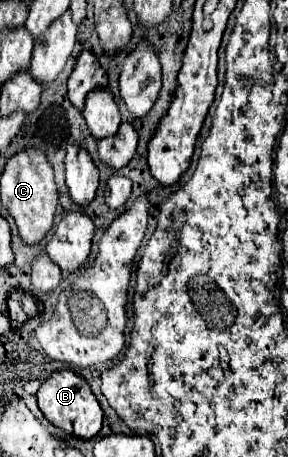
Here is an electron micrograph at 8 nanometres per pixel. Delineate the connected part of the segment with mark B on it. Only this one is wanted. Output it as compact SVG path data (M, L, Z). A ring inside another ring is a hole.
M57 371L51 375L51 379L47 379L47 383L39 389L37 393L37 399L39 399L39 409L43 411L45 419L69 433L69 435L75 435L83 441L87 439L93 439L99 431L101 431L101 421L103 421L103 411L95 399L95 395L91 393L87 381L83 377L79 377L77 373L73 371Z

